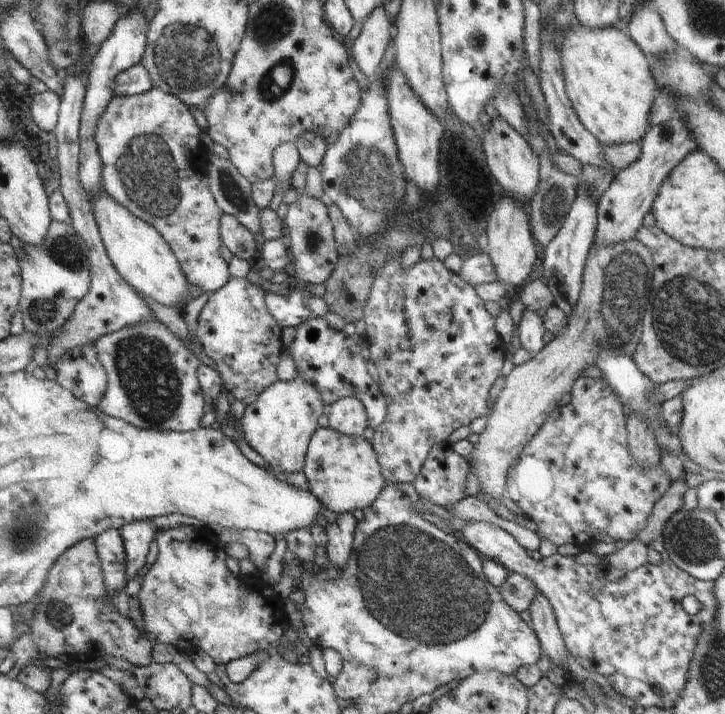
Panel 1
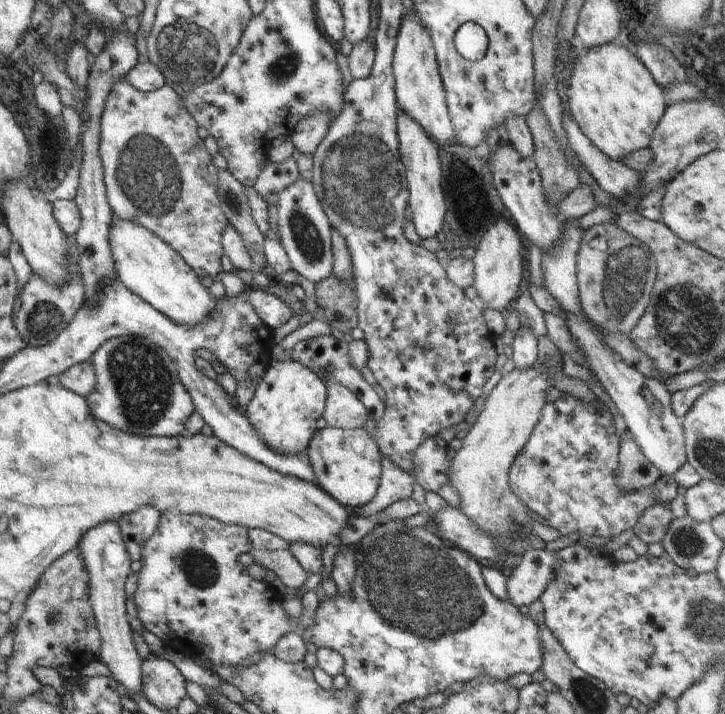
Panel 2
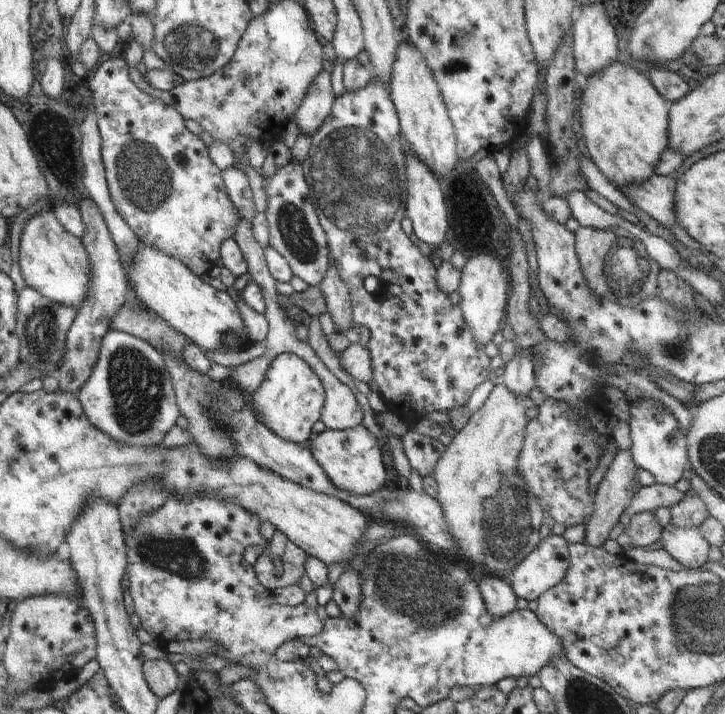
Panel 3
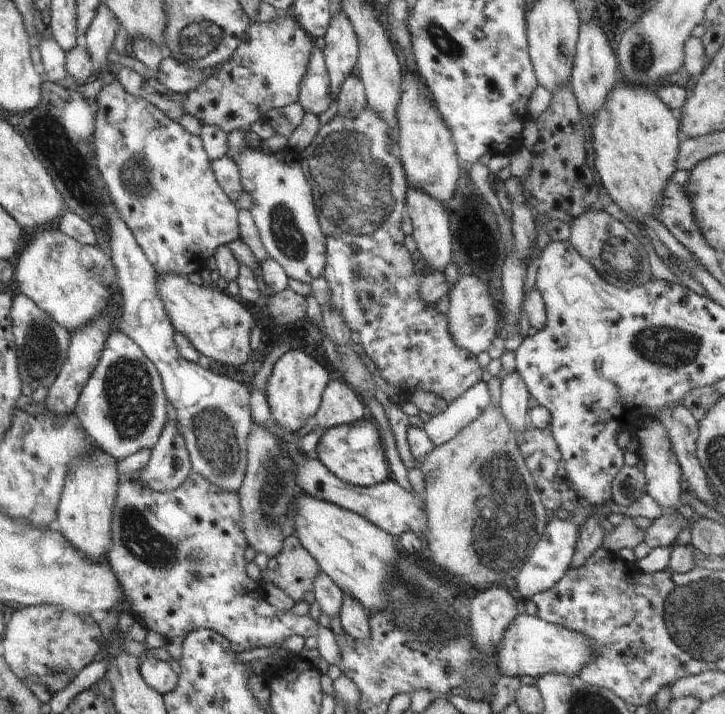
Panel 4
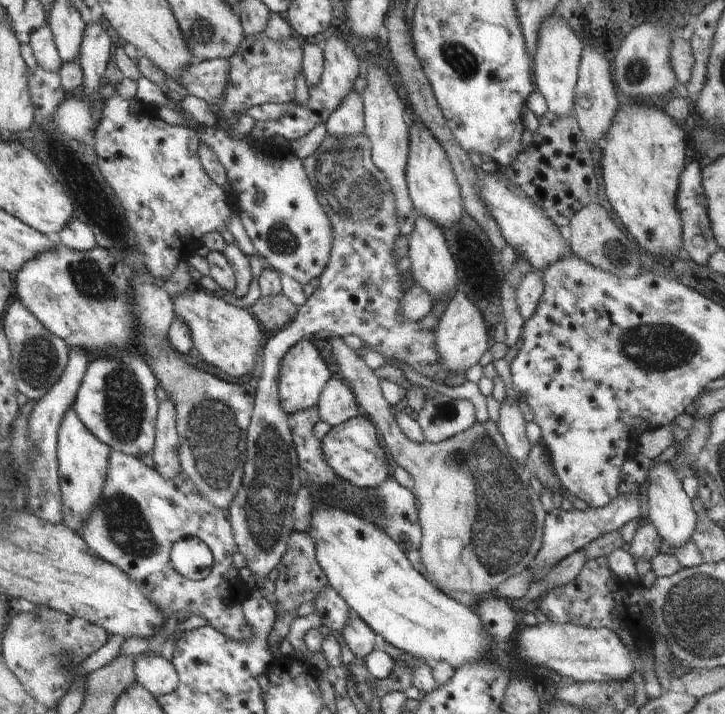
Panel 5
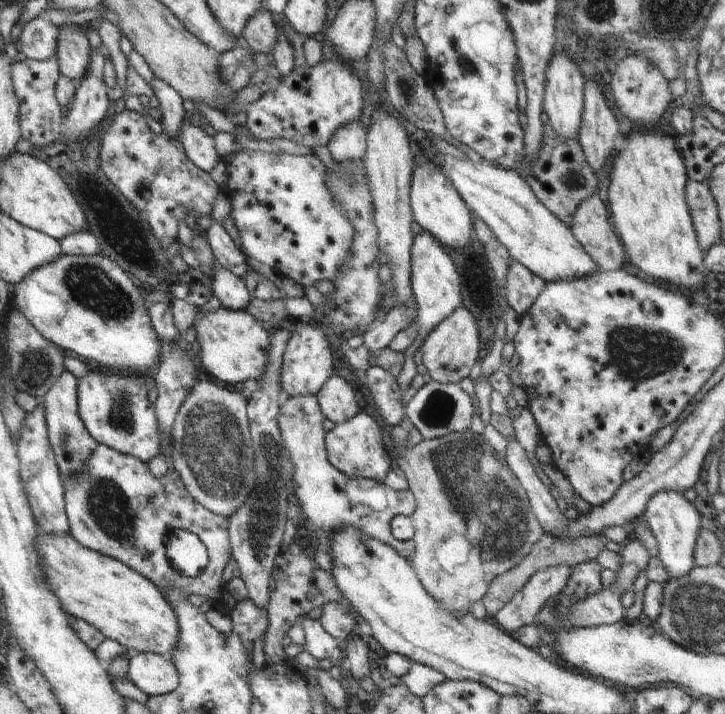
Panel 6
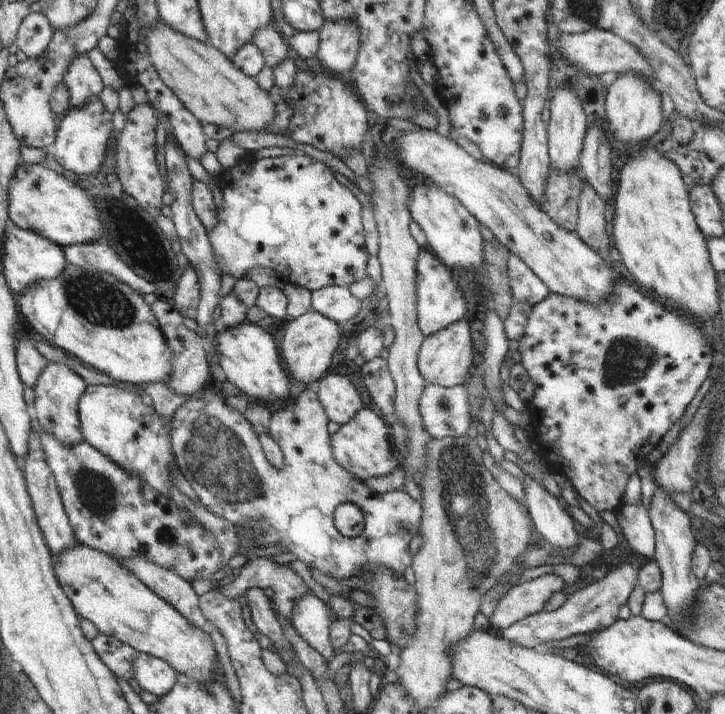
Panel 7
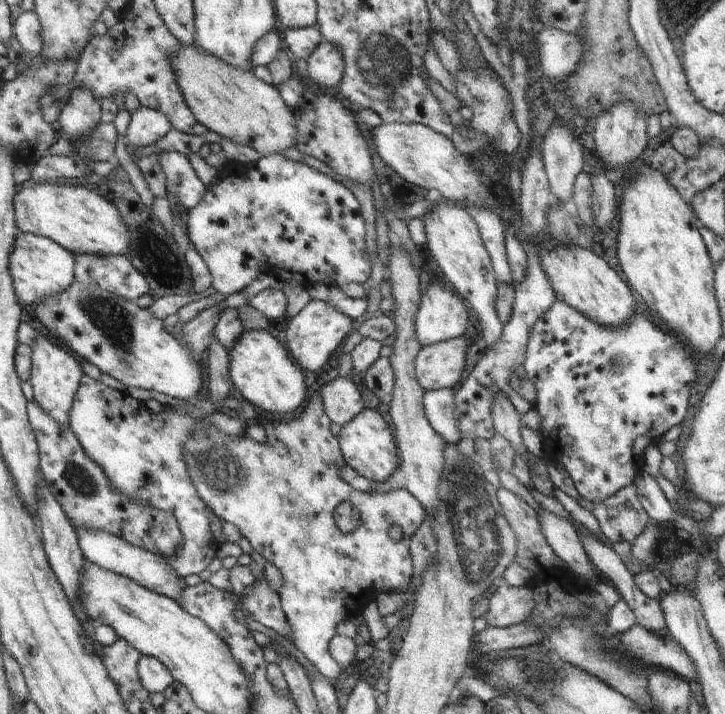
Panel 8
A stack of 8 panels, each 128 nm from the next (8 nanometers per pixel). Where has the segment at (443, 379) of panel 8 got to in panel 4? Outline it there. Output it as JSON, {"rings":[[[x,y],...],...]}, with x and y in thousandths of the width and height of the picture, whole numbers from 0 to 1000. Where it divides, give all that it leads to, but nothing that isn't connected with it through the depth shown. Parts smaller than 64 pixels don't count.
{"rings":[[[634,387],[619,416],[621,434],[615,440],[617,457],[626,483],[654,499],[673,492],[692,454],[691,441],[681,430],[683,422],[674,405],[657,387]]]}

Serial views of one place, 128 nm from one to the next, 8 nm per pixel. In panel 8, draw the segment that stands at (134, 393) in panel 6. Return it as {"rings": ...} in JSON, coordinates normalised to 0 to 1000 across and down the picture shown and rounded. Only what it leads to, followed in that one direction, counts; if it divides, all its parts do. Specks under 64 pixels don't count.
{"rings":[[[119,524],[112,528],[95,576],[98,605],[105,611],[116,634],[141,658],[152,675],[152,682],[159,685],[163,693],[178,696],[189,706],[206,707],[210,713],[233,718],[244,730],[251,761],[241,780],[222,780],[234,793],[240,805],[251,812],[286,798],[303,768],[302,759],[290,742],[290,727],[297,723],[297,718],[272,692],[252,639],[252,623],[258,622],[274,599],[284,604],[288,598],[302,601],[302,605],[309,606],[312,612],[334,612],[338,605],[338,590],[332,585],[319,585],[306,577],[287,580],[279,588],[268,588],[254,578],[234,574],[212,580],[201,570],[201,564],[186,560],[175,549],[156,546]]]}

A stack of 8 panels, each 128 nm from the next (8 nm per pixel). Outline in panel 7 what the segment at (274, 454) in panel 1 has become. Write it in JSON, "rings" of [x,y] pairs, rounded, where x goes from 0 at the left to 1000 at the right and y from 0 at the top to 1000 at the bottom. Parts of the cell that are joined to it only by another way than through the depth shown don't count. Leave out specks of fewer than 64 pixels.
{"rings":[[[433,434],[414,445],[397,447],[397,457],[389,468],[388,499],[401,527],[412,535],[425,538],[439,534],[457,510],[466,479],[473,468],[472,455]]]}

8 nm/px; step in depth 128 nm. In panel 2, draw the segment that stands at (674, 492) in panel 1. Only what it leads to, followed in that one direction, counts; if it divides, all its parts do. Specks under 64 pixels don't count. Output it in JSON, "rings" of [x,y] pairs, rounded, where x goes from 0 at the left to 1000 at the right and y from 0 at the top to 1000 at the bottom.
{"rings":[[[903,703],[888,716],[872,744],[876,751],[883,754],[886,759],[891,759],[891,762],[912,759],[919,748],[923,731],[928,725],[930,721],[921,703],[919,706]]]}

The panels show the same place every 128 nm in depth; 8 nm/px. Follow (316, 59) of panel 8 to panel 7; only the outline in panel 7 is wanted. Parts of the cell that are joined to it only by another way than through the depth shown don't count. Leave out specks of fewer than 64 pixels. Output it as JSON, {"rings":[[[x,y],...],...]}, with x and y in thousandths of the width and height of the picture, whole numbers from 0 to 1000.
{"rings":[[[450,29],[439,49],[436,80],[447,101],[463,106],[483,99],[491,88],[495,70],[495,46],[490,31]]]}

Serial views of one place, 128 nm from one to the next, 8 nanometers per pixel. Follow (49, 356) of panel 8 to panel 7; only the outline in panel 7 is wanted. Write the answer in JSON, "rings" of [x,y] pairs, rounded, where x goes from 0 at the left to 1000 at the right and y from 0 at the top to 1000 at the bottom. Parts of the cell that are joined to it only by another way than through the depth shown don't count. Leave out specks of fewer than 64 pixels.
{"rings":[[[66,506],[61,521],[55,522],[52,535],[47,541],[48,563],[43,577],[58,597],[61,605],[74,611],[80,619],[91,625],[102,625],[116,618],[108,583],[108,562],[119,546],[119,536],[99,515],[91,510]]]}

